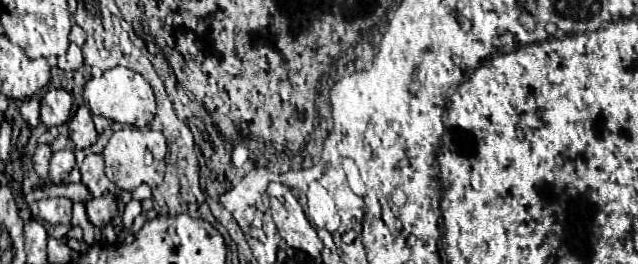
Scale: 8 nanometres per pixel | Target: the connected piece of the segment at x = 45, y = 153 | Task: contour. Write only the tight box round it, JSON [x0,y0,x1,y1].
[33,144,51,180]

